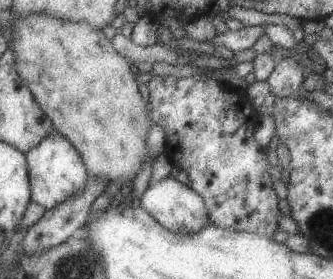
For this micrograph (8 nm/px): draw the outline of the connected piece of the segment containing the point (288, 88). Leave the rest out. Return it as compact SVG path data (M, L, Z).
M278 58L271 74L266 79L268 90L274 98L289 97L291 92L299 91L306 70L295 60Z

